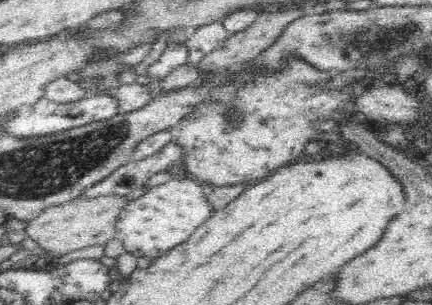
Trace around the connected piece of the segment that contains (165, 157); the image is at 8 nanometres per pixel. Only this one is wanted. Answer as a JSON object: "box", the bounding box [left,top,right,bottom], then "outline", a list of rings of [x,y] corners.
{"box":[81,141,183,197],"outline":[[[175,141],[167,143],[157,154],[135,160],[115,170],[114,174],[107,176],[102,182],[89,186],[81,192],[81,197],[98,197],[103,195],[126,195],[138,188],[143,187],[146,182],[158,172],[165,171],[168,166],[179,165],[183,159],[183,149]]]}

